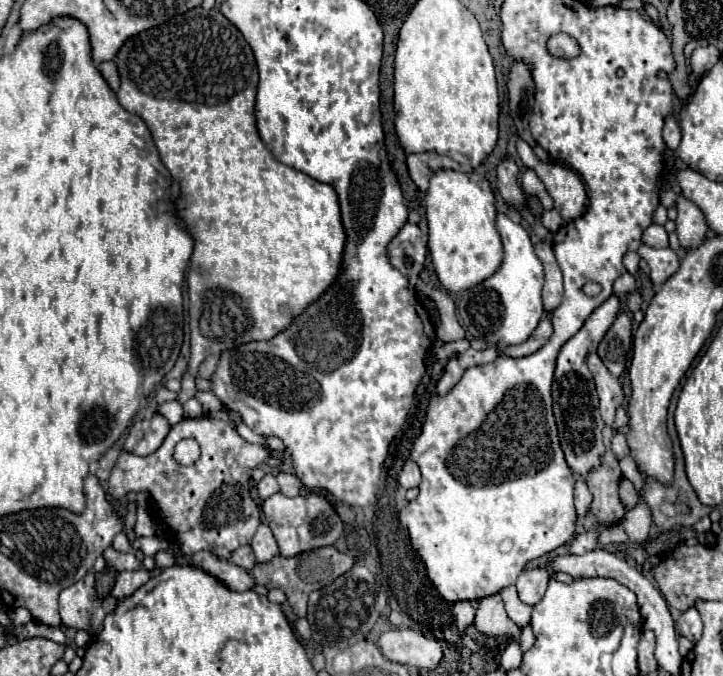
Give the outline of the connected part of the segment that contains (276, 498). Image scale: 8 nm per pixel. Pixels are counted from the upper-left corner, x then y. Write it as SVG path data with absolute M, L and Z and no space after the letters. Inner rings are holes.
M314 491L308 493L306 497L304 495L286 497L282 493L276 493L262 503L262 511L266 511L268 525L278 541L280 555L284 557L294 557L310 549L334 545L344 531L344 523L338 517L334 505L322 493L314 493Z

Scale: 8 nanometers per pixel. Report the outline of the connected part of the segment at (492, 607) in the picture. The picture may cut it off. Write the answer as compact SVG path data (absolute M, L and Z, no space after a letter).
M490 595L480 601L476 609L474 627L484 635L490 635L490 637L504 635L514 641L520 641L520 635L522 635L522 629L512 619L508 619L502 599L498 595Z

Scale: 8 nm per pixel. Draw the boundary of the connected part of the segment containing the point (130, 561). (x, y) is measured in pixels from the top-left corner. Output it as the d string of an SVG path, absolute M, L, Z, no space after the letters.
M108 547L108 549L102 553L102 557L106 559L106 567L108 567L108 569L114 569L116 573L134 571L134 569L140 567L140 563L138 563L138 559L136 559L134 555L130 555L130 553L120 553L120 551L112 549L112 547Z

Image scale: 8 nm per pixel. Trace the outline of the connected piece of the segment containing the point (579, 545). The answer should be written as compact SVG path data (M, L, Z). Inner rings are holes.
M586 531L582 535L576 535L570 543L570 553L572 555L584 555L592 549L596 549L596 539L598 539L598 533L596 531Z

